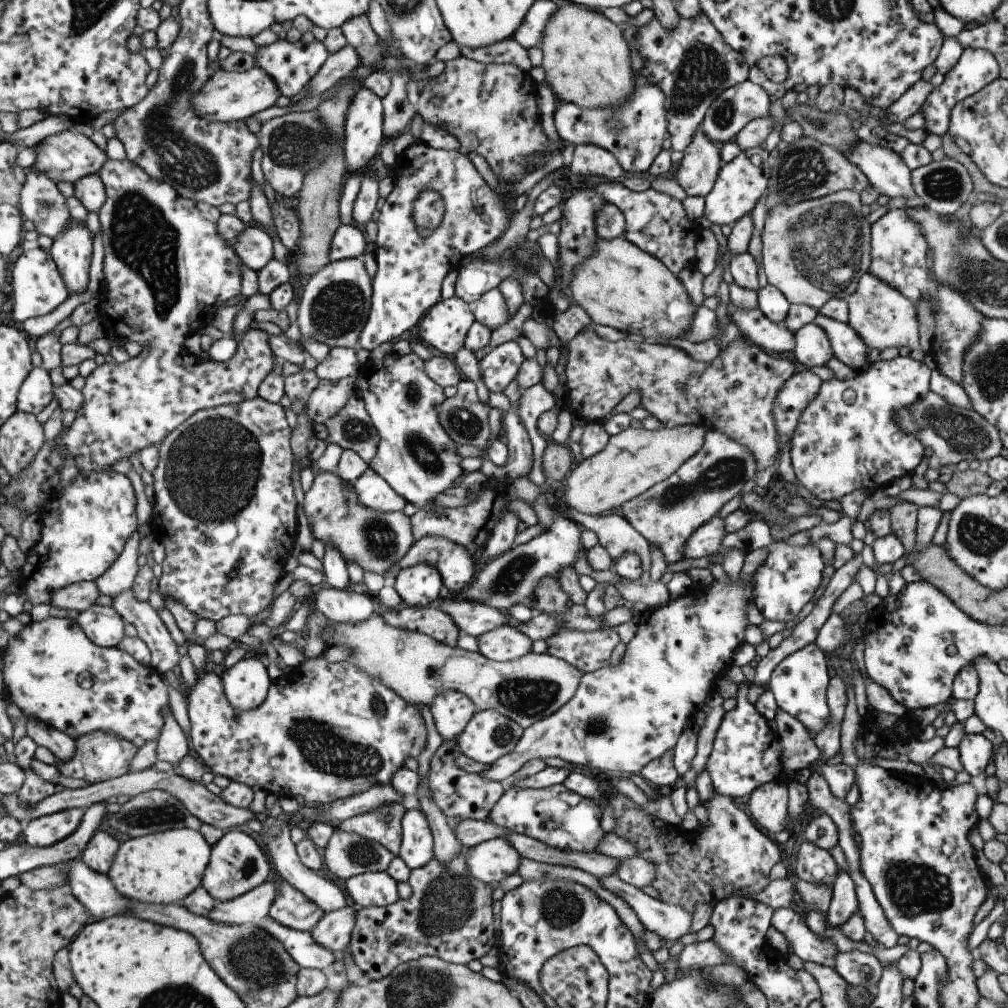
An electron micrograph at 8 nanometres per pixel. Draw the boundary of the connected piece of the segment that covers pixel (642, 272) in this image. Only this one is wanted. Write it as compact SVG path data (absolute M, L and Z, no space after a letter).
M624 234L614 239L595 240L591 253L575 266L569 290L573 302L588 313L592 324L614 327L631 333L636 339L648 338L652 343L666 338L683 338L698 308L691 303L678 277L654 256L631 244Z

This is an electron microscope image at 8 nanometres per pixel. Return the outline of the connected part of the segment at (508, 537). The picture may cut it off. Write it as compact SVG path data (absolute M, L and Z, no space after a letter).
M513 513L501 517L487 546L483 548L483 552L480 554L480 563L484 564L491 558L496 559L513 548L513 541L518 533L517 526L519 521Z

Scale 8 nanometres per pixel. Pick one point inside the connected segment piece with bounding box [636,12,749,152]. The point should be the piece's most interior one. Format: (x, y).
(692, 64)

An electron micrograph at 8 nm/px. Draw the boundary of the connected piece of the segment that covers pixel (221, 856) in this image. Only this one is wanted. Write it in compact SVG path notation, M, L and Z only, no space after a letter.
M230 830L211 847L211 858L201 886L212 896L212 899L225 902L247 894L272 878L274 872L268 862L268 856L264 854L264 850L258 846L254 838L242 830Z

